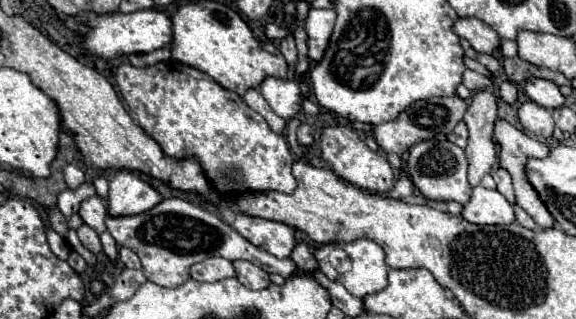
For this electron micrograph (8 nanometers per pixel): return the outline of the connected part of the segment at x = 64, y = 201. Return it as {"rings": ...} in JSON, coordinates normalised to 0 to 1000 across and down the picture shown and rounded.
{"rings":[[[144,571],[144,577],[134,583],[130,596],[123,596],[123,589],[109,596],[109,602],[102,608],[99,646],[102,646],[102,658],[109,665],[113,683],[123,683],[123,671],[130,671],[130,665],[137,658],[141,633],[144,633],[151,614],[158,614],[158,608],[168,608],[168,602],[165,602],[165,583],[161,583],[158,571]]]}

